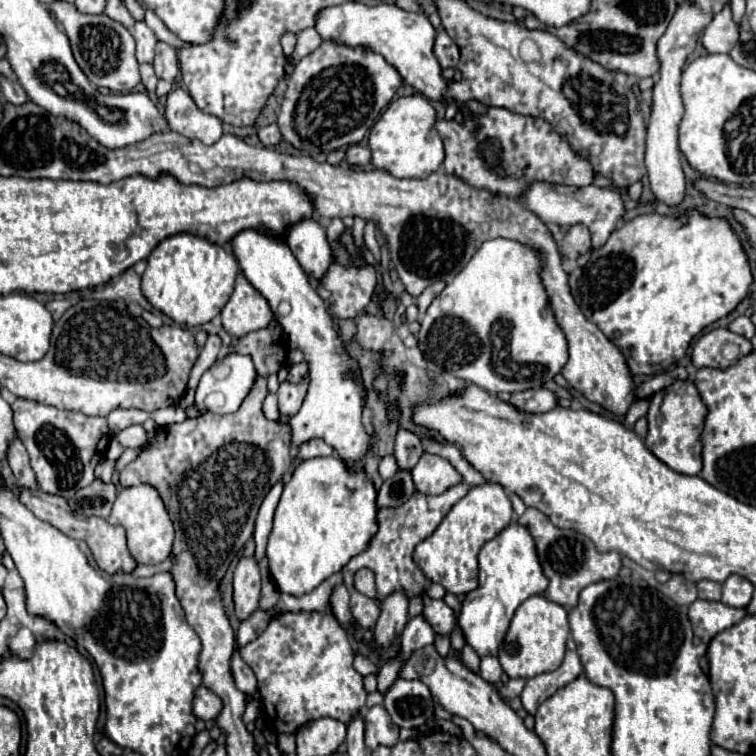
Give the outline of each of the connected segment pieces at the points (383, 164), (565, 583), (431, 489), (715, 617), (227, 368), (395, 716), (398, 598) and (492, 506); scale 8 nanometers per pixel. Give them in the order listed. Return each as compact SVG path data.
M403 96L389 104L375 126L369 132L371 164L379 170L387 170L397 178L427 178L433 174L445 158L443 142L435 130L437 114L427 98Z
M527 508L517 518L517 524L525 526L535 540L539 564L543 568L543 574L549 580L549 586L543 592L543 596L551 602L557 602L559 606L573 608L577 604L579 592L587 584L593 584L599 580L611 580L619 574L619 568L621 568L621 554L619 552L599 554L595 550L595 544L589 538L585 538L583 534L577 534L575 530L561 530L561 528L553 526L549 522L549 518L545 518L545 514L541 514L541 510Z
M423 454L411 470L415 488L423 494L443 494L447 488L461 482L461 474L441 456Z
M697 600L689 606L689 620L693 632L697 638L701 638L703 644L709 644L715 634L737 624L743 616L745 616L743 608L731 608L721 602Z
M229 354L223 360L217 360L199 380L199 386L195 390L195 404L201 412L215 412L215 414L229 414L239 410L243 398L249 394L253 382L255 382L255 366L249 356L241 354Z
M399 678L383 700L393 724L399 728L419 728L433 718L435 702L431 690L421 680Z
M395 592L381 604L381 616L373 630L373 640L377 648L389 648L405 628L407 618L407 596L403 592Z
M499 484L473 486L469 494L449 510L449 514L443 518L437 530L415 546L413 560L429 580L441 584L447 592L467 594L477 588L477 554L481 546L487 540L495 538L503 528L507 528L511 520L513 506Z

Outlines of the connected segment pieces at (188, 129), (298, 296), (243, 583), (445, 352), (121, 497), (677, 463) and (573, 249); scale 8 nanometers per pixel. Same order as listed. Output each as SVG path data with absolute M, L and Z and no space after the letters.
M181 88L167 94L165 120L173 132L185 138L197 138L203 144L215 144L223 136L221 120L199 110L193 98Z
M243 230L231 240L231 246L245 278L269 302L291 348L301 350L309 366L309 390L305 402L287 422L291 428L291 446L299 448L311 438L323 438L329 446L333 446L333 450L337 450L339 458L349 462L349 466L363 466L363 458L371 448L373 436L367 434L363 426L365 388L361 370L357 360L345 350L337 322L327 312L317 288L311 286L307 274L281 238L273 238L257 230Z
M241 558L233 574L233 602L239 620L249 618L259 608L261 578L255 558Z
M515 240L483 242L469 264L431 302L417 334L427 370L449 372L491 394L541 388L567 362L567 340L559 330L539 278L541 256Z
M141 484L141 486L123 488L117 494L117 500L113 504L113 510L107 522L119 524L127 530L127 548L137 564L159 564L171 554L171 546L175 538L173 524L171 524L171 518L165 510L165 504L159 492L153 486Z
M675 382L669 386L661 400L661 418L649 420L649 436L647 436L647 448L669 468L681 472L681 474L701 474L701 430L705 422L707 408L695 388L693 382Z
M577 224L577 226L571 226L571 230L561 238L561 256L563 258L579 258L581 254L585 254L589 248L591 248L591 234L589 234L589 228L583 226L583 224Z

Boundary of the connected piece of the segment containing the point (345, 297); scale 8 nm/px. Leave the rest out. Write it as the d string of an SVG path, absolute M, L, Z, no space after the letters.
M349 262L347 266L331 264L321 286L333 294L333 316L341 320L355 318L359 312L365 310L365 306L371 300L375 282L377 280L373 266L357 268L353 262Z

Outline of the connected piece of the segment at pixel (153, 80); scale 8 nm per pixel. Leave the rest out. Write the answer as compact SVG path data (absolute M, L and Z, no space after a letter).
M141 64L139 72L141 72L141 82L143 82L143 86L145 86L147 92L153 96L153 94L155 94L155 86L157 86L157 76L155 76L153 66L151 66L151 64Z

